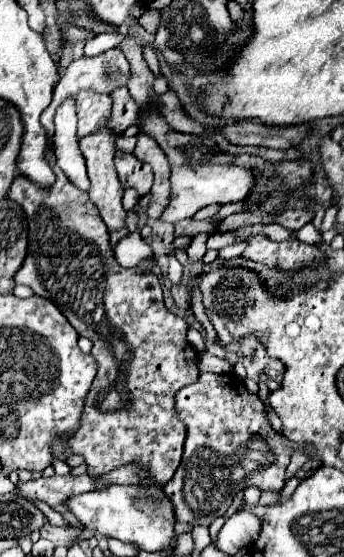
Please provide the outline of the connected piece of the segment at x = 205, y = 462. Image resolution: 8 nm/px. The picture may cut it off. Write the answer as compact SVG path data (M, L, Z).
M200 373L198 381L182 387L176 393L176 413L186 423L186 443L184 443L184 455L178 471L174 477L166 483L164 493L168 499L172 499L172 507L176 507L176 521L178 523L192 523L192 525L204 525L208 527L216 517L226 515L236 495L240 495L246 487L256 485L262 491L278 491L284 485L284 471L290 461L292 451L296 451L296 443L280 435L272 429L266 407L258 399L258 395L252 395L246 391L244 381L236 377L234 373Z

